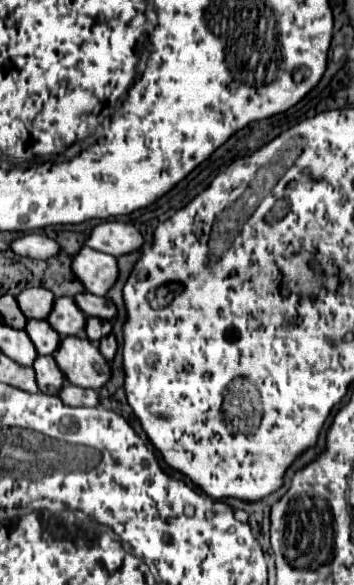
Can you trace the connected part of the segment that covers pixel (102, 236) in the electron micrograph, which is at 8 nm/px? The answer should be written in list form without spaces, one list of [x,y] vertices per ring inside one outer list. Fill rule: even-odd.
[[[107,220],[97,224],[91,230],[91,236],[85,240],[85,246],[91,246],[93,250],[111,254],[111,256],[121,256],[131,250],[141,248],[143,236],[139,230],[129,224],[129,222],[119,222],[119,220]]]

